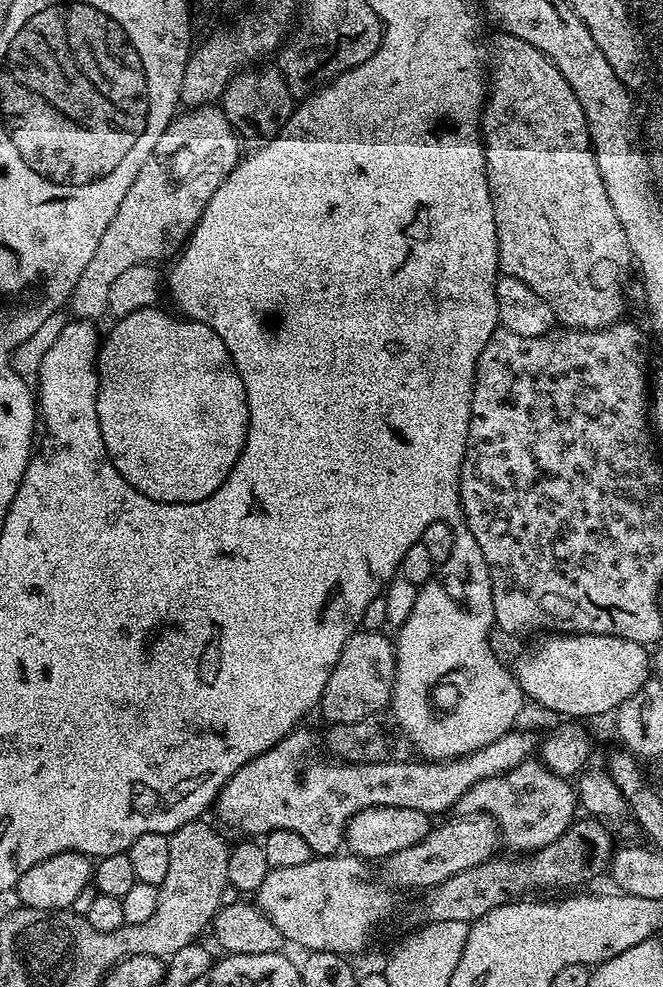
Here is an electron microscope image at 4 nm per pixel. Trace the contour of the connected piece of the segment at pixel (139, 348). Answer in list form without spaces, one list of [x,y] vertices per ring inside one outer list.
[[[153,306],[117,319],[97,356],[99,429],[116,470],[143,496],[160,504],[193,504],[209,497],[239,463],[248,439],[245,384],[226,344],[204,323],[176,320]]]

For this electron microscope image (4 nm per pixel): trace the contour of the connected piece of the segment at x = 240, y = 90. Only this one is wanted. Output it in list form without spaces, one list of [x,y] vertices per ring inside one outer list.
[[[264,68],[258,69],[257,72],[248,71],[252,70],[241,71],[232,77],[227,90],[224,91],[222,107],[226,118],[230,122],[230,126],[235,130],[241,141],[248,142],[248,140],[256,140],[255,142],[267,142],[279,134],[282,126],[286,126],[286,122],[290,118],[294,107],[294,98],[289,94],[286,82],[279,71],[272,70],[272,72],[267,72]]]

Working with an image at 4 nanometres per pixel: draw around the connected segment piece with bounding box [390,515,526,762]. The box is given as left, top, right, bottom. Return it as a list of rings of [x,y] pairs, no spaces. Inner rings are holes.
[[[463,515],[451,520],[452,533],[454,534],[454,554],[450,554],[450,558],[446,558],[446,562],[439,565],[438,574],[433,575],[432,579],[426,583],[419,585],[416,593],[416,601],[414,602],[414,610],[410,610],[410,618],[406,618],[406,622],[402,622],[402,626],[395,633],[394,647],[396,649],[396,677],[394,678],[394,686],[392,687],[392,703],[390,705],[390,713],[394,719],[400,723],[402,731],[408,735],[408,740],[421,752],[423,759],[428,762],[443,762],[445,760],[456,760],[460,756],[469,756],[474,750],[482,750],[482,746],[490,746],[492,742],[498,742],[498,738],[502,738],[502,734],[513,731],[516,719],[520,716],[520,707],[526,704],[524,691],[520,689],[520,684],[516,681],[513,669],[508,668],[502,661],[496,657],[496,652],[492,649],[492,644],[488,639],[494,633],[494,598],[492,597],[492,579],[490,578],[490,570],[486,566],[486,558],[482,558],[482,550],[478,546],[478,542],[474,538],[474,534],[470,534],[467,522],[464,521]]]

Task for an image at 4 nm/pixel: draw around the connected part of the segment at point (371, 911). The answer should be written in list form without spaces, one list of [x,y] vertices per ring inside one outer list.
[[[351,854],[316,856],[302,862],[302,866],[269,868],[265,881],[254,894],[254,903],[274,926],[278,926],[289,945],[297,944],[308,952],[337,952],[339,956],[352,958],[355,952],[362,951],[371,942],[376,927],[392,912],[393,893],[379,879],[371,880],[368,868],[359,856]]]

